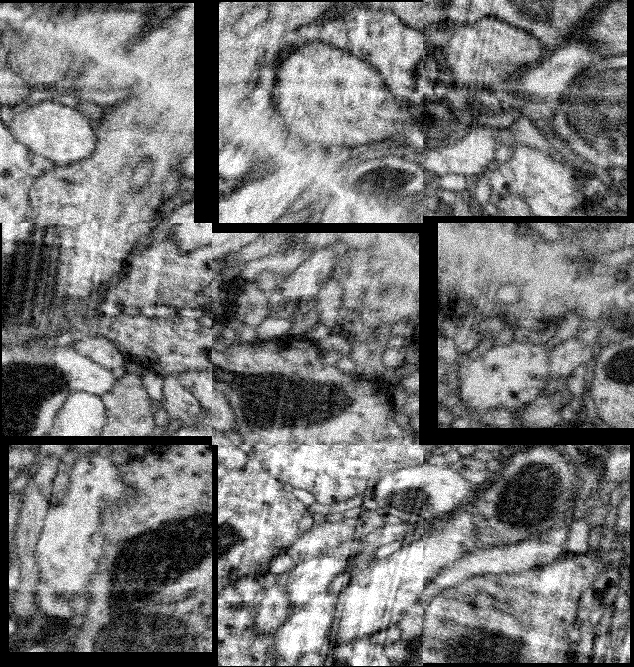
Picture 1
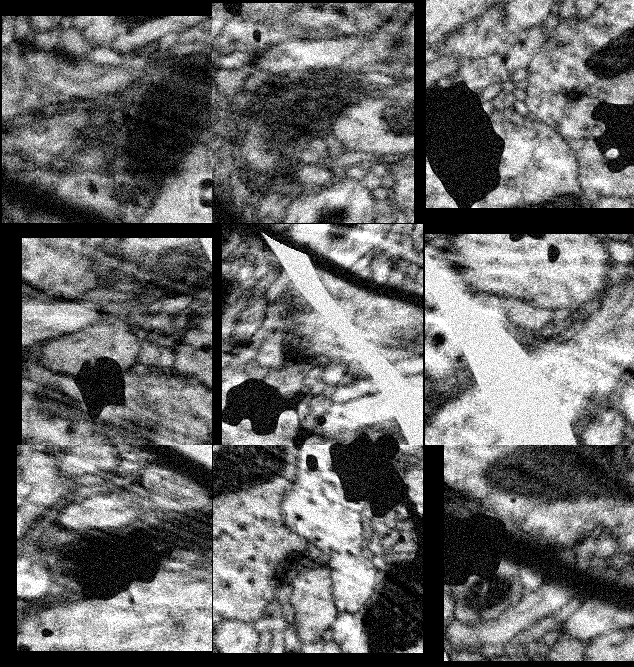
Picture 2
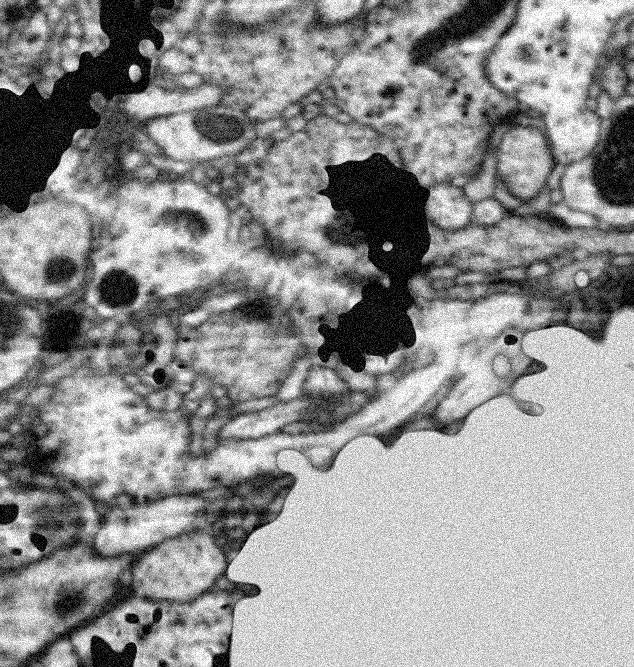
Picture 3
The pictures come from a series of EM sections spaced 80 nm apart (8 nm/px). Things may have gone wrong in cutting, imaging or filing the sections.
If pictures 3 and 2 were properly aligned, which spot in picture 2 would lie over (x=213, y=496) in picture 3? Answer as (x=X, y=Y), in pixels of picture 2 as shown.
(x=138, y=299)

